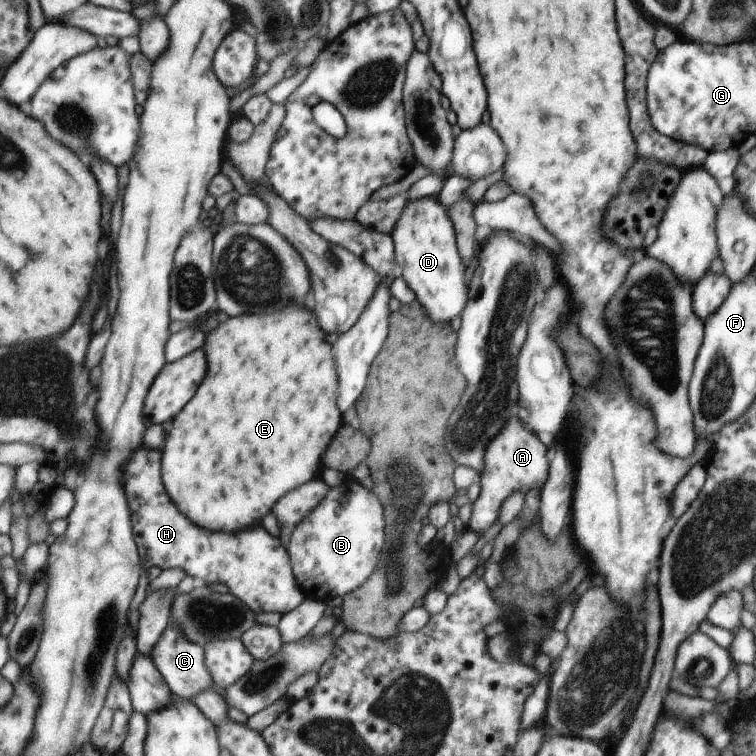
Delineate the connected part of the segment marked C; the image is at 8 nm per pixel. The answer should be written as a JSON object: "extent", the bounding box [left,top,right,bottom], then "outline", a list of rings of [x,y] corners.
{"extent":[151,624,212,700],"outline":[[[171,624],[165,629],[161,638],[151,651],[153,662],[168,682],[173,694],[193,700],[196,694],[212,686],[212,675],[205,662],[205,649],[199,643],[188,639],[182,628]]]}

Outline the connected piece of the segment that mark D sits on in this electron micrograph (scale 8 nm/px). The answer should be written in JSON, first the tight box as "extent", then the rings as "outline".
{"extent":[390,196,468,323],"outline":[[[435,196],[417,197],[407,199],[400,212],[400,217],[395,221],[390,237],[394,248],[397,276],[401,276],[407,286],[413,291],[415,300],[420,302],[430,321],[444,323],[460,314],[464,309],[465,298],[468,298],[468,290],[463,284],[463,263],[455,248],[455,236],[453,236],[453,225],[446,213],[446,208]]]}

